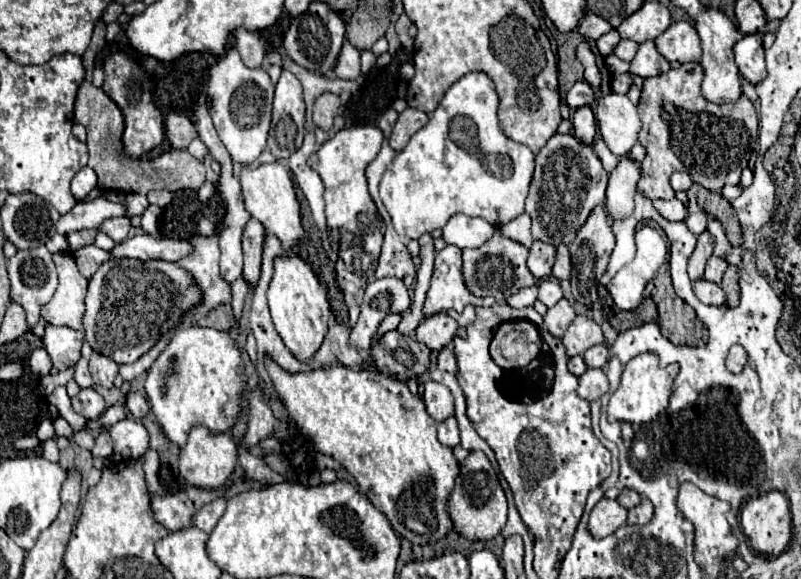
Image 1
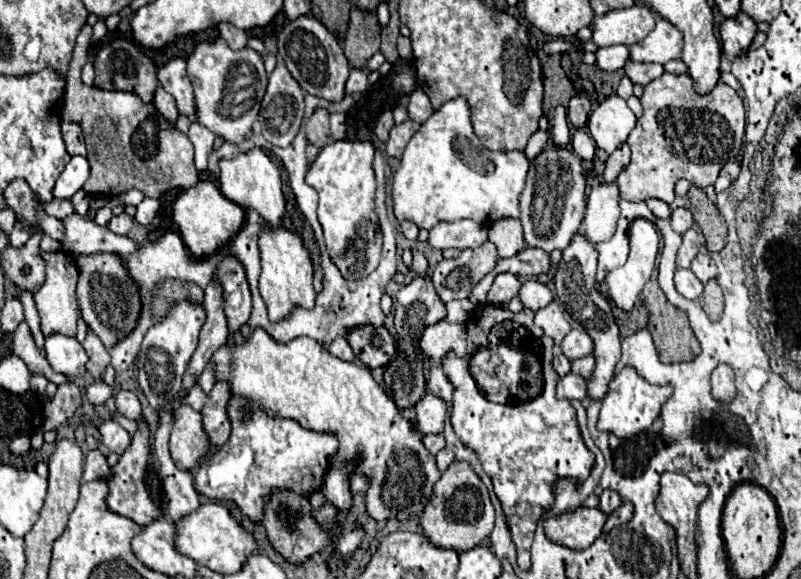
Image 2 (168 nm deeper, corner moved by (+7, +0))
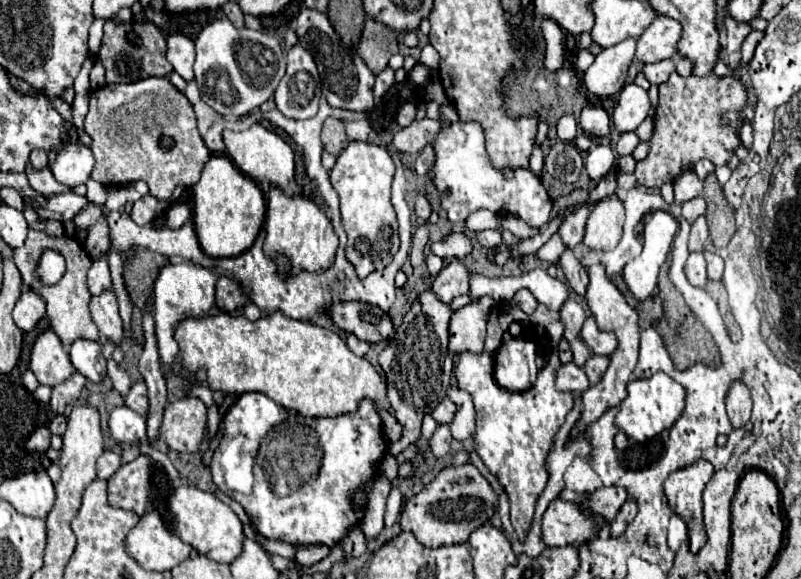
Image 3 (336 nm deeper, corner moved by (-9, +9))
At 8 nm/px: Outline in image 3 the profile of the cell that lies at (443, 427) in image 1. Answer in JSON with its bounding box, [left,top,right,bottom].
[430,424,452,458]

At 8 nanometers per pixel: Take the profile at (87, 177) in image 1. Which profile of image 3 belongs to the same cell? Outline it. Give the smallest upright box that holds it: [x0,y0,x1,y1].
[52,142,96,188]

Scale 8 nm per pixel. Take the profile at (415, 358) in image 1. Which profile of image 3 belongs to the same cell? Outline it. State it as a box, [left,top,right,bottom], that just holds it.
[328,302,394,344]

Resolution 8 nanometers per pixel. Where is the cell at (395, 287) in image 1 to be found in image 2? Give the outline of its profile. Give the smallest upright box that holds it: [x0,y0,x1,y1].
[328,337,356,361]

